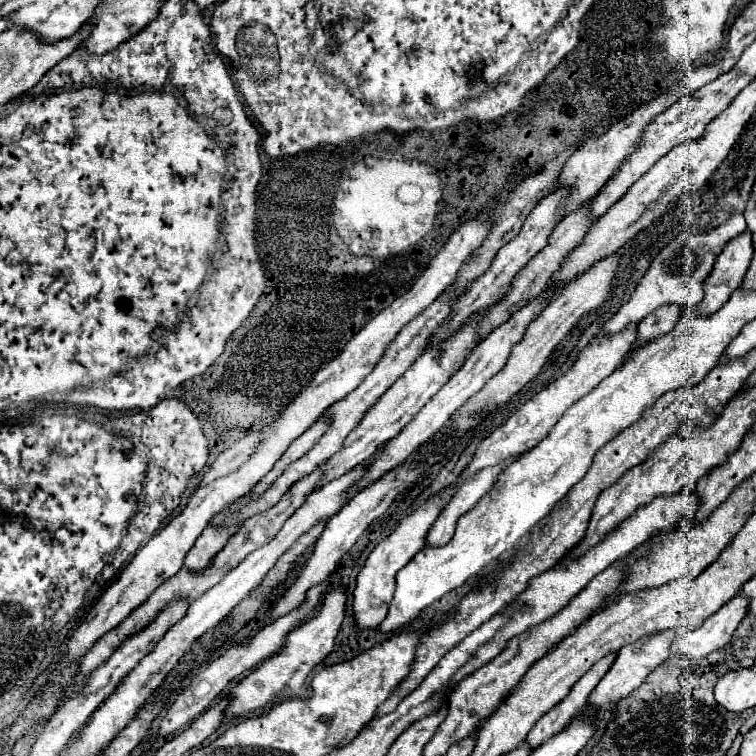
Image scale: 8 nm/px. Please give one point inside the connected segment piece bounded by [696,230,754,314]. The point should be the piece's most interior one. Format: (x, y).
(731, 265)

